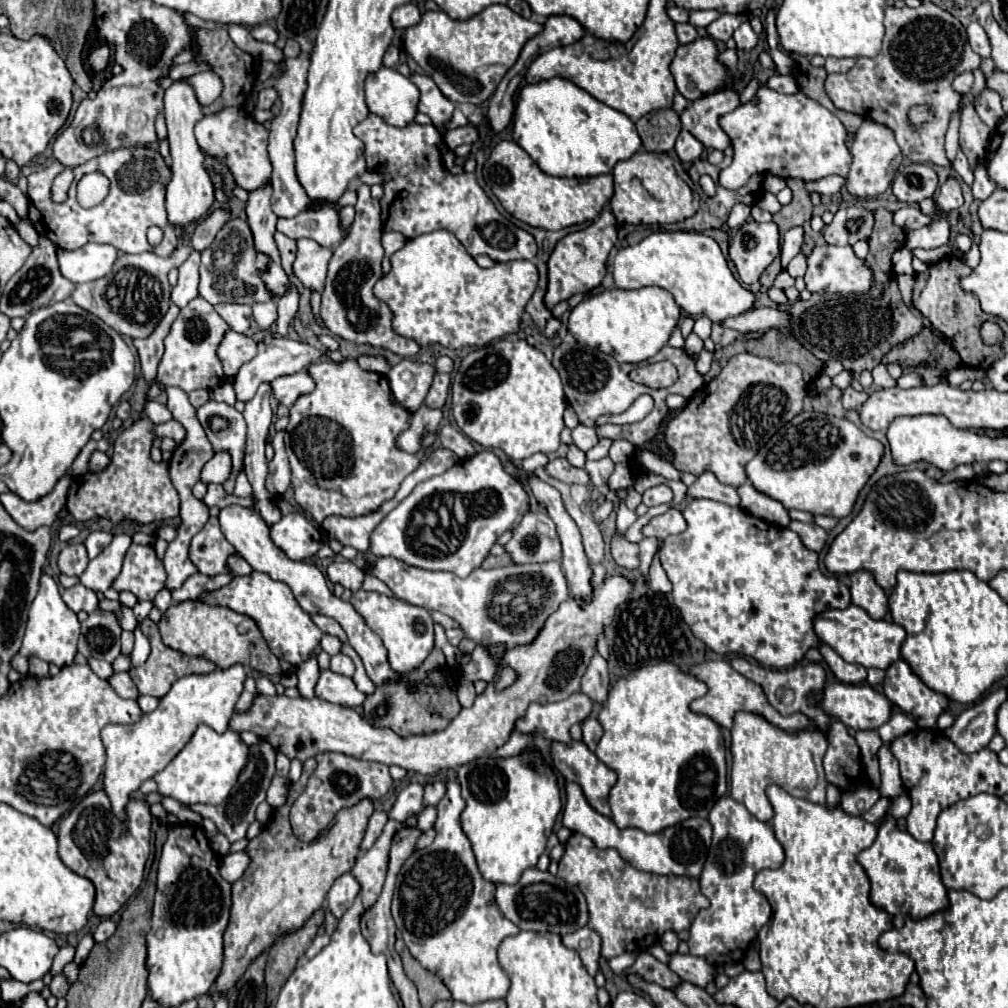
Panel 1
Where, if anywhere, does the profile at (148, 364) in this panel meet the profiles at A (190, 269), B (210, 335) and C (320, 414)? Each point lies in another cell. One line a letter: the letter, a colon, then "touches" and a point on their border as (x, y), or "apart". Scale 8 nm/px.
A: touches (176, 305)
B: touches (164, 346)
C: apart

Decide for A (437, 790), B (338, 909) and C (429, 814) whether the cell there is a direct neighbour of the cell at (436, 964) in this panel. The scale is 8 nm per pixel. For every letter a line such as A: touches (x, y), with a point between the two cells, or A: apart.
A: touches (445, 791)
B: apart
C: touches (436, 816)

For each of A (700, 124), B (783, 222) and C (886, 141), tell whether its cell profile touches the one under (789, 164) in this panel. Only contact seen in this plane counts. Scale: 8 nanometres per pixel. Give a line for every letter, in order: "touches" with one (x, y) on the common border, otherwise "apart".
A: touches (721, 125)
B: touches (796, 177)
C: touches (851, 158)

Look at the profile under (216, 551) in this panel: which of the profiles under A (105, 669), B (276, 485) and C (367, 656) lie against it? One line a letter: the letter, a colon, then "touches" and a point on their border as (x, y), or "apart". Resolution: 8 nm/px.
A: apart
B: apart
C: touches (225, 536)

